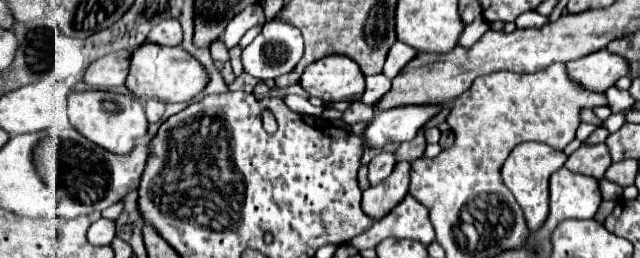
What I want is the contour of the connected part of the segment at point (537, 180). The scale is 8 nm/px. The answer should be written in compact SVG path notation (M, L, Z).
M521 143L511 151L511 155L507 157L501 169L503 181L515 195L517 203L521 205L531 231L537 231L549 215L549 177L559 167L563 167L565 161L567 161L567 155L563 151L557 151L545 143Z

